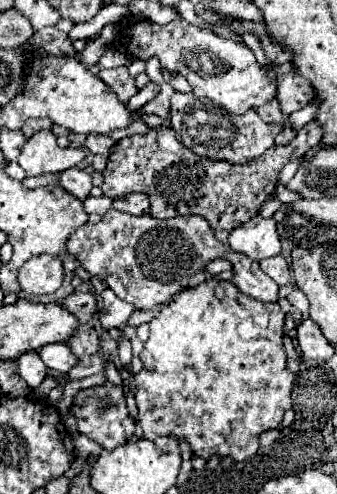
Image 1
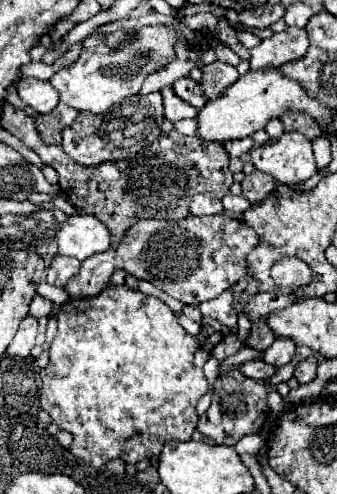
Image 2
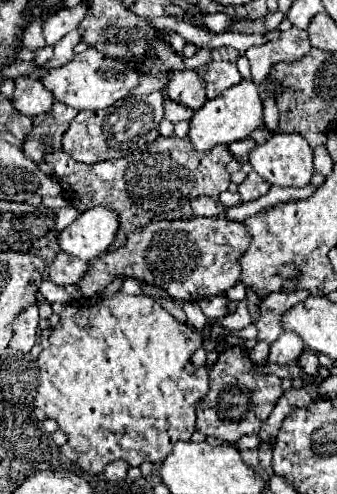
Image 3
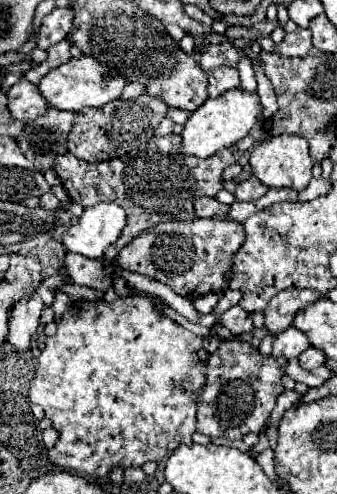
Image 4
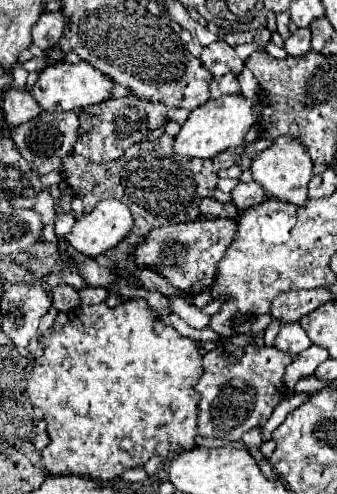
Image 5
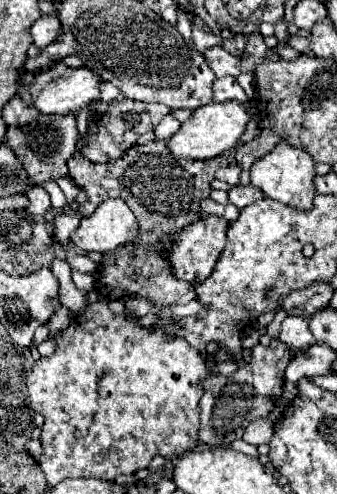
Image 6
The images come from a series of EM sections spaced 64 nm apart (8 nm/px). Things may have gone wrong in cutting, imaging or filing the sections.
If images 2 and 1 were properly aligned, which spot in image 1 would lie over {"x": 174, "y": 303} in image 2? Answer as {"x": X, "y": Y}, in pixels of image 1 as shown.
{"x": 162, "y": 303}

